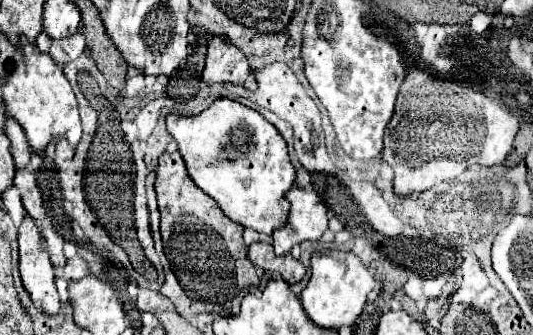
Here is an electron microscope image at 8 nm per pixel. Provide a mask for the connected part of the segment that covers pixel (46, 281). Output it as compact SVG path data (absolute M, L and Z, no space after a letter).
M24 218L18 230L20 246L20 278L24 290L30 294L32 302L48 316L60 312L60 298L54 286L54 268L48 254L44 254L44 244L40 242L40 230L32 218Z

